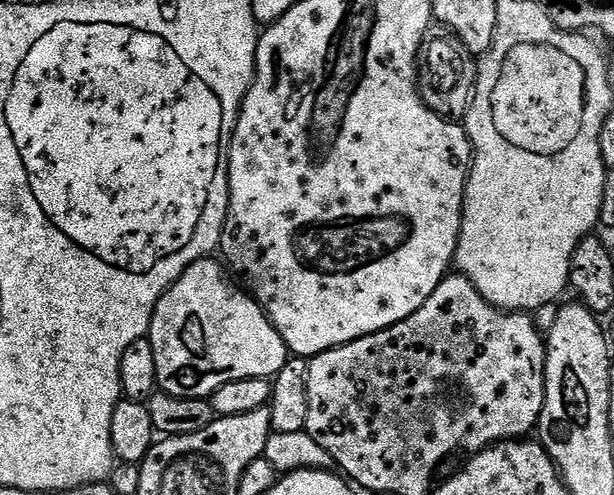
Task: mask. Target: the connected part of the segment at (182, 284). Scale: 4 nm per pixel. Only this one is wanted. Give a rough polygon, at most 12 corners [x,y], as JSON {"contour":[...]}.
{"contour":[[212,257],[154,309],[156,386],[208,399],[290,358]]}

